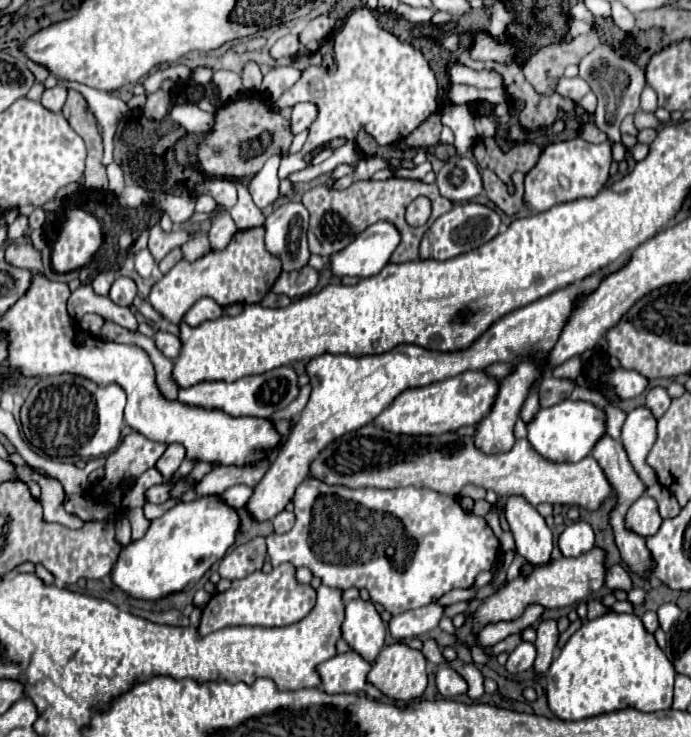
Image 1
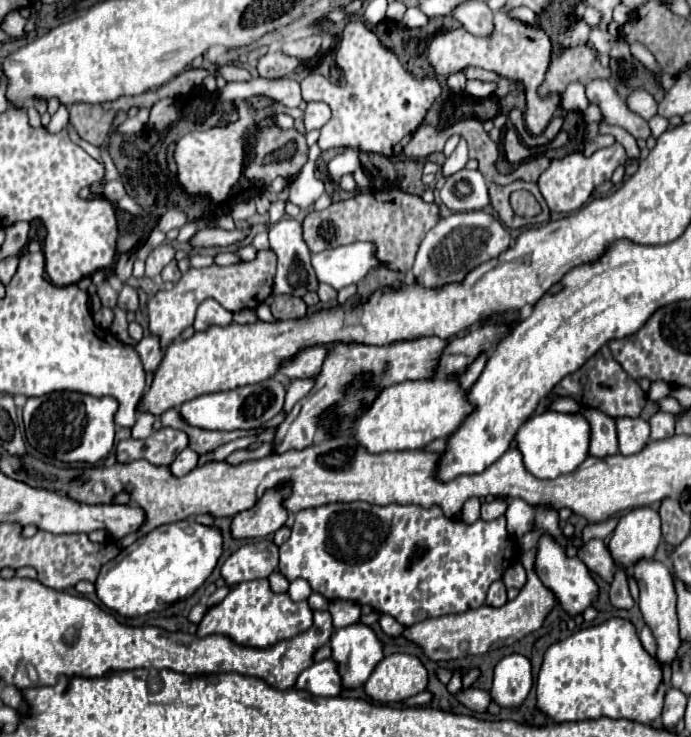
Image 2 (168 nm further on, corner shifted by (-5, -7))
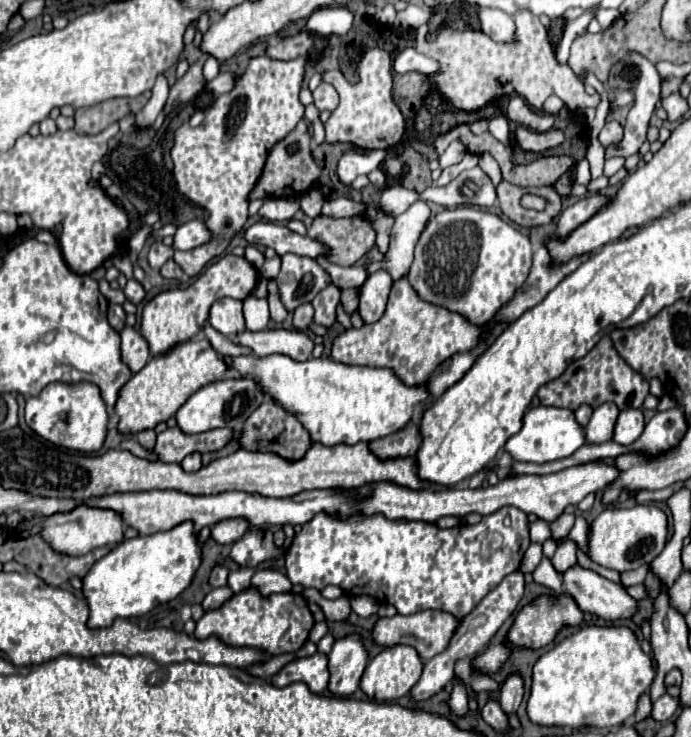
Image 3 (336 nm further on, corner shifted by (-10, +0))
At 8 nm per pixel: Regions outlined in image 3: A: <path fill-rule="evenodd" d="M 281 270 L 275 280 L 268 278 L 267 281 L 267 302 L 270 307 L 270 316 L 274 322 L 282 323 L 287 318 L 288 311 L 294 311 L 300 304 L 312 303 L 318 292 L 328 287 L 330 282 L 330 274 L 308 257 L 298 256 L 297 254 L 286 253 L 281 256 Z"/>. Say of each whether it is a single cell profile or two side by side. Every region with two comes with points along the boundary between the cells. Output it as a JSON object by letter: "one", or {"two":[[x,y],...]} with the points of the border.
{"A":{"two":[[275,280],[278,295],[287,311]]}}

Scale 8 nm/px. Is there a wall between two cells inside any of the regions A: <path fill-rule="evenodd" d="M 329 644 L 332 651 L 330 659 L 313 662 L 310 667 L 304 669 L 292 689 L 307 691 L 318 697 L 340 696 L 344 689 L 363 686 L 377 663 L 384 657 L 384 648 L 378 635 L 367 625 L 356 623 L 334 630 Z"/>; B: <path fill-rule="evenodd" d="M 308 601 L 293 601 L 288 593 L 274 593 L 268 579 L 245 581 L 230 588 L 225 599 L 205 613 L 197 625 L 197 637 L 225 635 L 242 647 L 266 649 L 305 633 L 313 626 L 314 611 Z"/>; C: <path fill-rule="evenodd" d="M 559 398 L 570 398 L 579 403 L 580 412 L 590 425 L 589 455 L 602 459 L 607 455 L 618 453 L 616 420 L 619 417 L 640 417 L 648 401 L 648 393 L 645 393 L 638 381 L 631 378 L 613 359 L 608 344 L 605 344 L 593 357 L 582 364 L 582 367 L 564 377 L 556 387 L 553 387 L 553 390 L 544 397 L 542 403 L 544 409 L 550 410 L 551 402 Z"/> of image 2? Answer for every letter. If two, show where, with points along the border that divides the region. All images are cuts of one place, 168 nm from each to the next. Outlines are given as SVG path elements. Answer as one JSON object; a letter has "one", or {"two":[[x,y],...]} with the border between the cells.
{"A":{"two":[[330,659],[337,666],[340,685],[343,689]]},"B":"one","C":{"two":[[581,407],[597,408],[616,419]]}}

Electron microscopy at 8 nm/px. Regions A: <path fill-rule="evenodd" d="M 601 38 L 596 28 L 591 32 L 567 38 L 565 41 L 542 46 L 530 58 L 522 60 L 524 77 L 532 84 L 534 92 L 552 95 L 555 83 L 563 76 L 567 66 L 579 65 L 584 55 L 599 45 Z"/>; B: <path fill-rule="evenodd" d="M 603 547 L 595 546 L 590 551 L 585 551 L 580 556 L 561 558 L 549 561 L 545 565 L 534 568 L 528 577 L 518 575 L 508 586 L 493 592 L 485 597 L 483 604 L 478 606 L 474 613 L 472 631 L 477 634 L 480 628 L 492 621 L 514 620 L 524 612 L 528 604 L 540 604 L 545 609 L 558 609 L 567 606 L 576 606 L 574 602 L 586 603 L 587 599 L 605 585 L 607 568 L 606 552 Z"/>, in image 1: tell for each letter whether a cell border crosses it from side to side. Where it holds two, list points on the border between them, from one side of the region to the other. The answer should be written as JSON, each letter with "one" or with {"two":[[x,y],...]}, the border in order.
{"A":"one","B":"one"}

